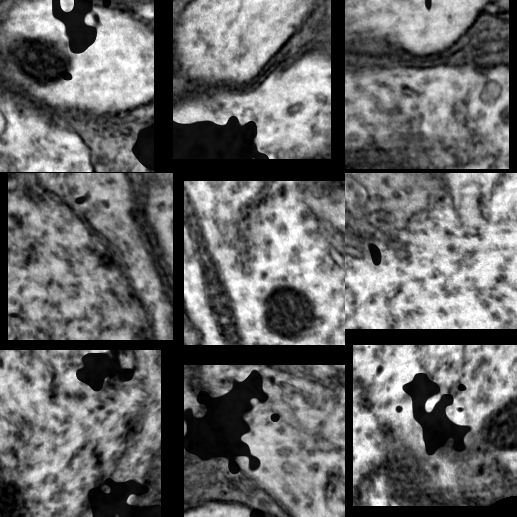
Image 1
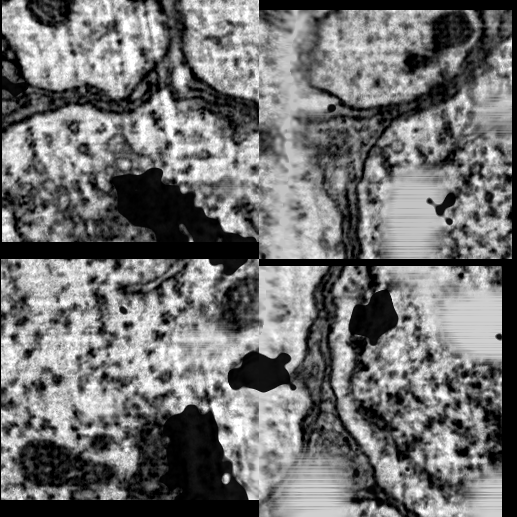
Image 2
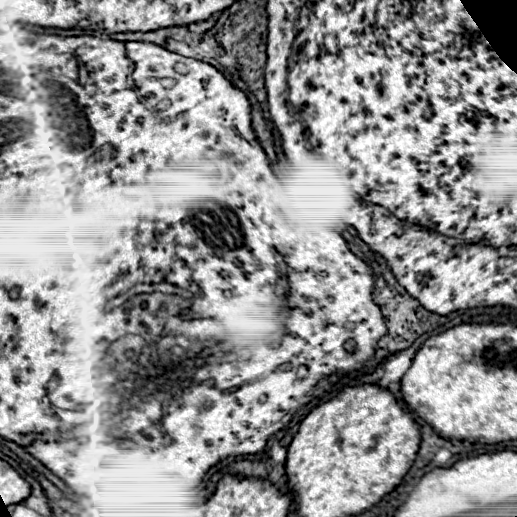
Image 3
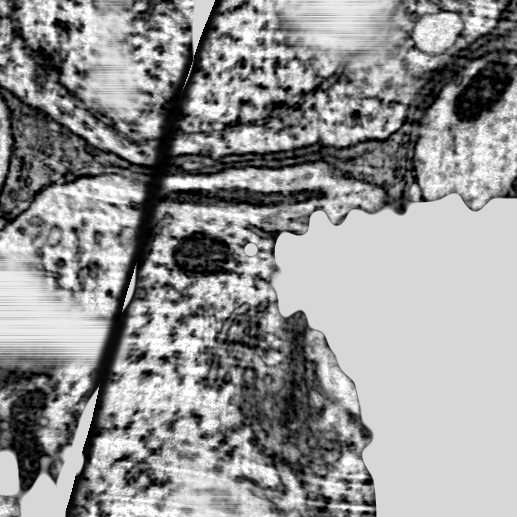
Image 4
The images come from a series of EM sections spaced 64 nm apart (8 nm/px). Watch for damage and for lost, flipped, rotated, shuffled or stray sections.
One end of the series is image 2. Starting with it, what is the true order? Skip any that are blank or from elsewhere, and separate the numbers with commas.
2, 3, 4, 1

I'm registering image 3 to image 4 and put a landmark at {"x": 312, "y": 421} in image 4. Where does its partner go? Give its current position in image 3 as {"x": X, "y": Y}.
{"x": 150, "y": 411}

